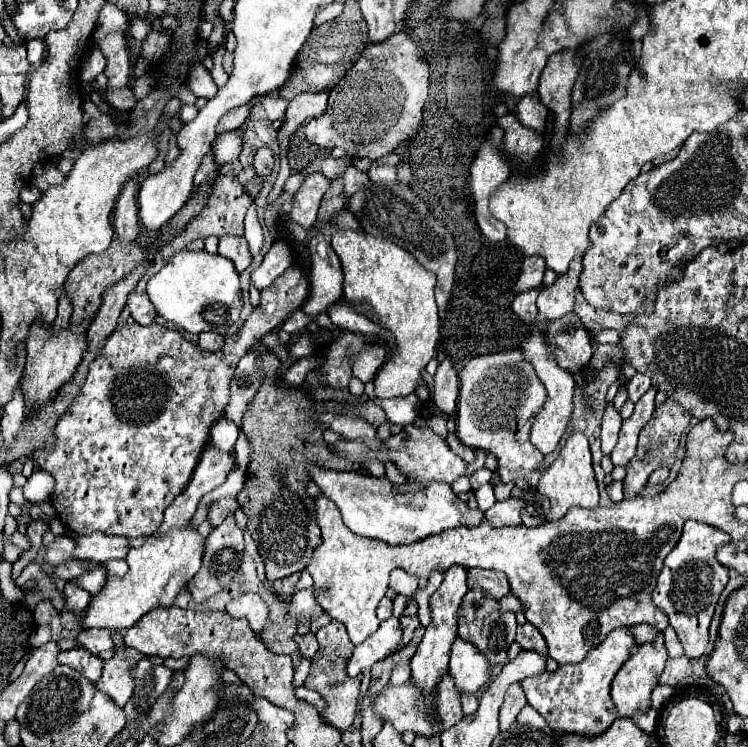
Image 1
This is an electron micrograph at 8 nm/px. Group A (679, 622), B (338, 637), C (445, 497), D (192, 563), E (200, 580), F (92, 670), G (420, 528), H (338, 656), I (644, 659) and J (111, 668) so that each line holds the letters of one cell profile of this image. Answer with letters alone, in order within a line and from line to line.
A
B H
C G
D
E
F
I
J

